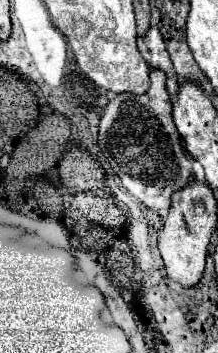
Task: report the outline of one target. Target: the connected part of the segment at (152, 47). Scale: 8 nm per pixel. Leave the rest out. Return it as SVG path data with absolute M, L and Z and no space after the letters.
M153 25L149 27L149 33L145 37L139 37L137 39L137 47L139 47L139 53L143 55L143 59L155 67L155 69L161 69L165 75L167 75L167 89L171 95L177 93L177 75L173 71L173 63L169 59L169 53L165 49L165 43L163 43L163 37L159 33L159 29Z

